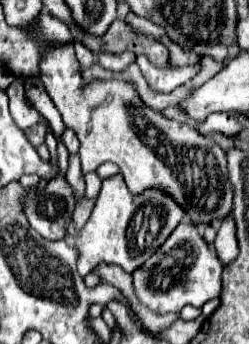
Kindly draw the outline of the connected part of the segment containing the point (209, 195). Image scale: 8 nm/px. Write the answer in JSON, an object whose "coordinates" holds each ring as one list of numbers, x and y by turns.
{"coordinates":[[73,44,53,46,43,52,43,58,39,62,39,78,61,112,61,118,67,128,75,130,81,148,81,168,83,174,95,172,103,162,115,162,123,174,123,180,131,194,143,194,145,190,159,190,167,196,171,196,191,218,193,224,211,224,213,220,223,220,233,210,233,186,227,176,227,152,207,136,199,134,195,126,167,120,161,112,155,112,147,108,135,88,129,82,121,80,95,80,89,86,83,86,79,62,73,52]]}

